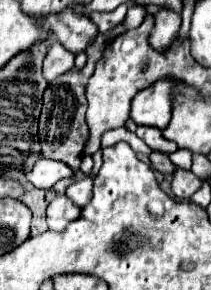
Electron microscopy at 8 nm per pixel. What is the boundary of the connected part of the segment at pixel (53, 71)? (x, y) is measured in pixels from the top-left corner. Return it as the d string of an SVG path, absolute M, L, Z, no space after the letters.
M54 43L48 47L48 53L44 57L44 67L42 67L42 75L44 79L50 83L54 81L58 75L70 71L74 63L74 55L70 51L66 51L64 47L60 47L60 43Z

